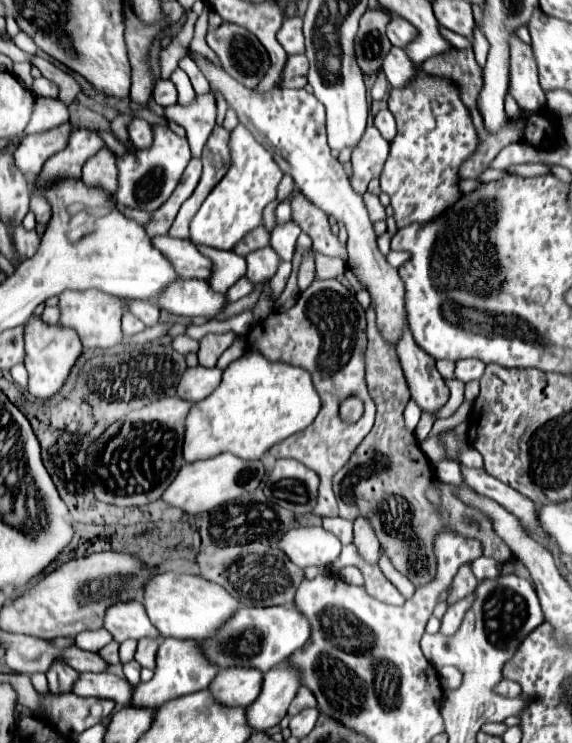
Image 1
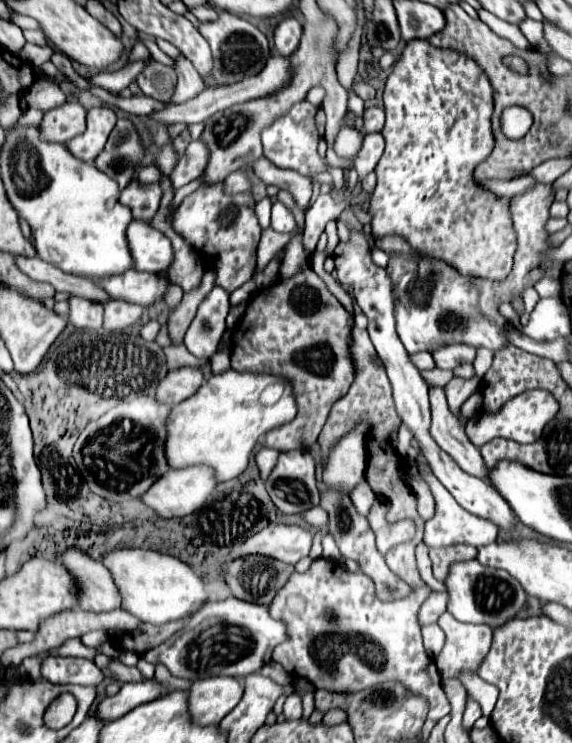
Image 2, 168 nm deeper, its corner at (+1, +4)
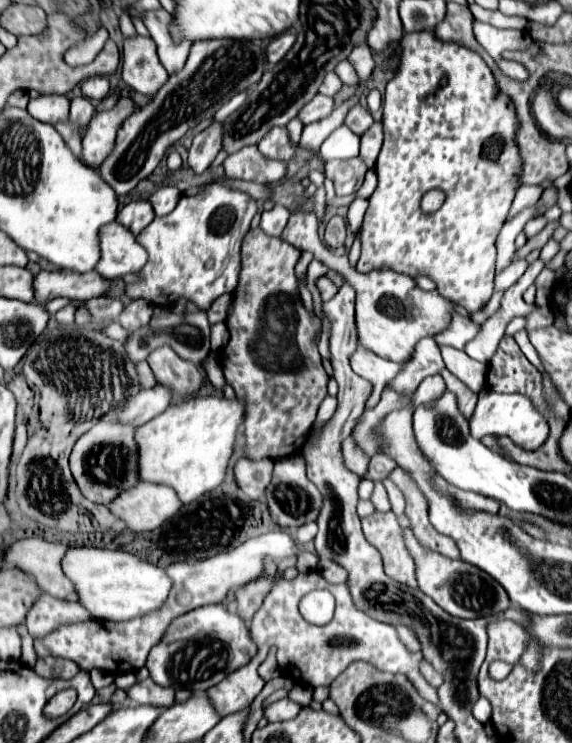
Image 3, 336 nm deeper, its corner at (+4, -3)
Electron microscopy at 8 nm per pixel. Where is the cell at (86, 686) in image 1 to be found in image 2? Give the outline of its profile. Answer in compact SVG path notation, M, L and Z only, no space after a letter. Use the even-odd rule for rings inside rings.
M48 656L42 662L42 676L54 684L82 684L98 686L104 674L88 658L54 658Z

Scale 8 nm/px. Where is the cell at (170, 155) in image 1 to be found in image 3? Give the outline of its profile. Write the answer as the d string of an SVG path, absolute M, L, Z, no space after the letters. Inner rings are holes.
M137 199L137 201L127 203L127 205L119 211L119 215L117 215L117 221L119 221L121 225L125 225L127 229L131 229L135 235L141 233L153 219L155 219L153 207L151 207L149 201L145 201L145 199Z

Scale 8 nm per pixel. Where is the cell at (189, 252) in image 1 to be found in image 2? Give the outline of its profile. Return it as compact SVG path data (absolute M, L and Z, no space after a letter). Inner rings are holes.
M134 220L126 228L126 240L130 242L130 254L134 254L134 268L146 272L168 270L172 262L170 240L154 230L148 222Z

